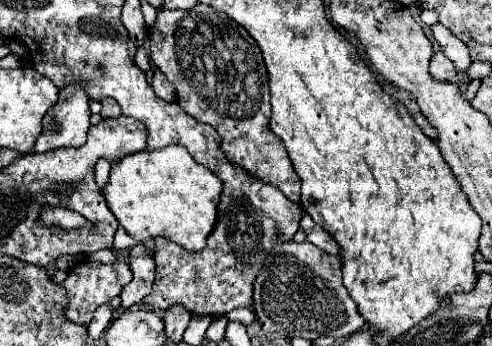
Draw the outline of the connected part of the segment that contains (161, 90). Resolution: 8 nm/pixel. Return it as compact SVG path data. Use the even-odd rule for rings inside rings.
M155 70L155 74L153 74L153 90L155 90L155 94L159 96L159 98L163 98L165 102L175 102L177 98L175 98L175 88L169 84L169 80L161 74L161 72L157 72Z

